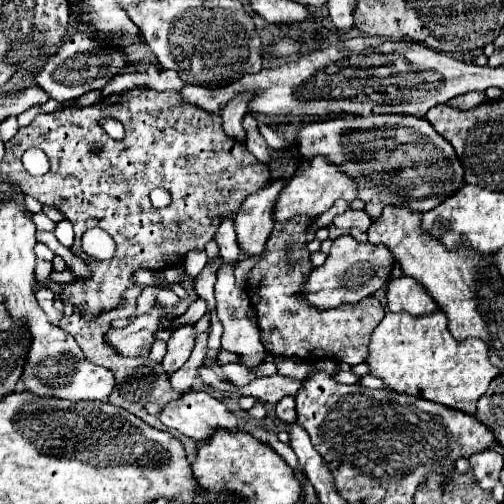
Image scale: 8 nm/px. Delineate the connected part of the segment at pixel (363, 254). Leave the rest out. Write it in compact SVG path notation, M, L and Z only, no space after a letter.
M342 234L334 240L332 252L328 254L326 262L312 270L306 280L304 298L316 308L336 308L342 304L360 302L366 296L372 296L380 290L394 268L394 256L384 244L370 244L370 242L356 242L352 234Z

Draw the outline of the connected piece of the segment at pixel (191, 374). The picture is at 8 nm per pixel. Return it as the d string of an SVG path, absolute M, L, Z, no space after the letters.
M202 332L202 334L198 336L196 348L194 348L194 356L192 356L180 370L176 370L176 372L172 374L172 378L170 378L170 384L172 384L174 390L186 392L188 388L192 388L194 378L198 376L198 368L204 364L206 354L208 354L206 342L208 342L208 332Z

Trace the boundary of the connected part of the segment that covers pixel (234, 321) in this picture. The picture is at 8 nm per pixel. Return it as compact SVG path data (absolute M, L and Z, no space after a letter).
M222 264L218 268L218 280L216 280L216 288L214 288L214 296L216 296L216 312L218 312L218 320L224 326L224 334L222 334L222 348L238 354L240 356L240 364L246 366L248 370L258 368L260 364L264 364L266 360L266 350L260 342L260 330L258 326L252 322L250 318L250 298L246 294L246 290L240 290L234 282L234 266L230 264Z

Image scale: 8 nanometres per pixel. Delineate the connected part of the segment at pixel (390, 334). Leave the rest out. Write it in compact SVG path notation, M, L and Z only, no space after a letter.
M436 310L430 316L386 312L384 320L372 334L370 356L366 362L370 364L372 374L382 378L390 390L474 414L476 400L484 396L488 384L500 374L500 368L490 362L490 348L484 340L456 340L448 332L446 322L448 320L442 310Z

